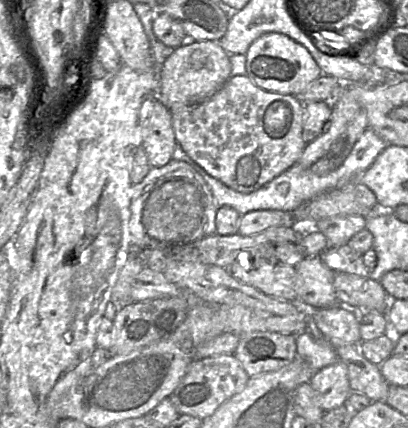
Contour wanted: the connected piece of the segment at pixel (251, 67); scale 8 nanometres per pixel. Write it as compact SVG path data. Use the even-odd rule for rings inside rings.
M269 32L261 35L251 43L245 55L247 75L266 91L296 96L322 75L307 48L282 33Z

